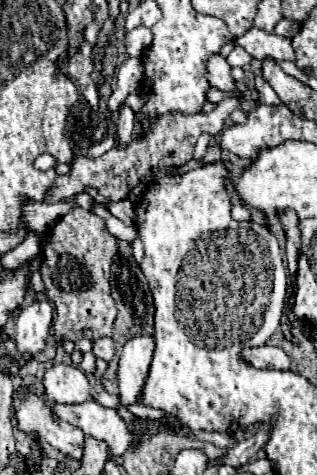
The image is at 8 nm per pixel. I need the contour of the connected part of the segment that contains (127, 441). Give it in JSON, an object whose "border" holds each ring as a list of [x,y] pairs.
{"border":[[[92,398],[82,404],[54,404],[54,412],[62,420],[80,428],[86,436],[106,442],[114,458],[124,456],[148,434],[146,428],[128,424],[114,408],[104,408]]]}

